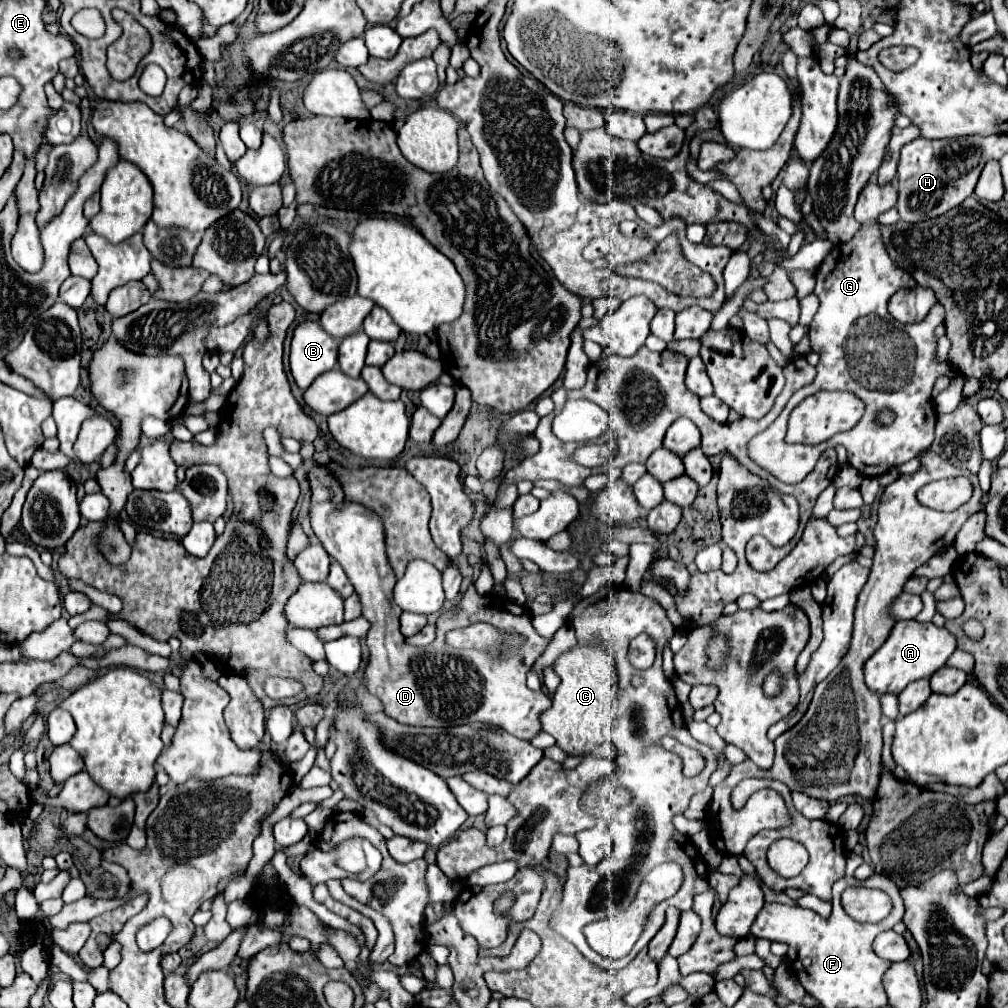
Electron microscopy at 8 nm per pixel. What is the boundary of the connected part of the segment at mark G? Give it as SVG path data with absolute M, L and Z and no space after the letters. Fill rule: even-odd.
M868 223L862 225L862 229L852 237L852 241L846 241L844 245L838 245L830 251L830 255L824 259L824 263L818 267L816 273L816 289L814 293L820 299L820 307L818 313L814 315L812 323L810 323L810 345L812 351L820 353L820 363L816 365L816 379L812 381L812 385L796 391L792 395L792 399L788 401L788 405L784 407L784 411L780 413L780 417L762 433L754 435L748 443L748 457L762 469L766 469L770 475L774 475L778 481L782 483L800 483L806 475L813 471L820 453L828 447L836 447L836 445L844 445L848 451L848 463L852 467L856 467L864 477L880 477L884 475L888 469L898 467L914 457L918 457L918 453L924 447L930 447L930 443L934 441L934 423L936 423L936 413L932 407L932 387L934 381L942 375L948 377L956 377L958 371L952 365L950 359L940 361L936 357L936 343L938 337L934 333L934 329L944 321L944 307L940 303L936 303L936 307L928 313L928 317L916 325L900 325L892 319L892 315L888 313L886 305L888 299L892 297L892 293L896 293L898 289L906 289L916 285L916 281L912 281L912 275L906 273L904 269L900 269L886 253L884 243L880 239L880 231L876 229L876 223ZM820 391L850 391L854 393L864 405L864 417L856 423L856 427L852 427L850 431L838 433L828 441L822 441L820 445L804 445L804 443L786 443L786 427L788 427L788 417L792 413L792 409L804 401L808 395L820 393ZM880 409L892 409L896 413L896 421L888 427L876 427L872 425L872 417L876 415L876 411Z

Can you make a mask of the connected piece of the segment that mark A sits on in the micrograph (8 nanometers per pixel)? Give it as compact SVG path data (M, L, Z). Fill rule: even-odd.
M898 621L884 645L866 661L864 679L874 691L898 695L908 683L918 679L928 679L934 671L946 665L948 657L956 651L956 637L946 627L936 627L934 623L922 621Z

